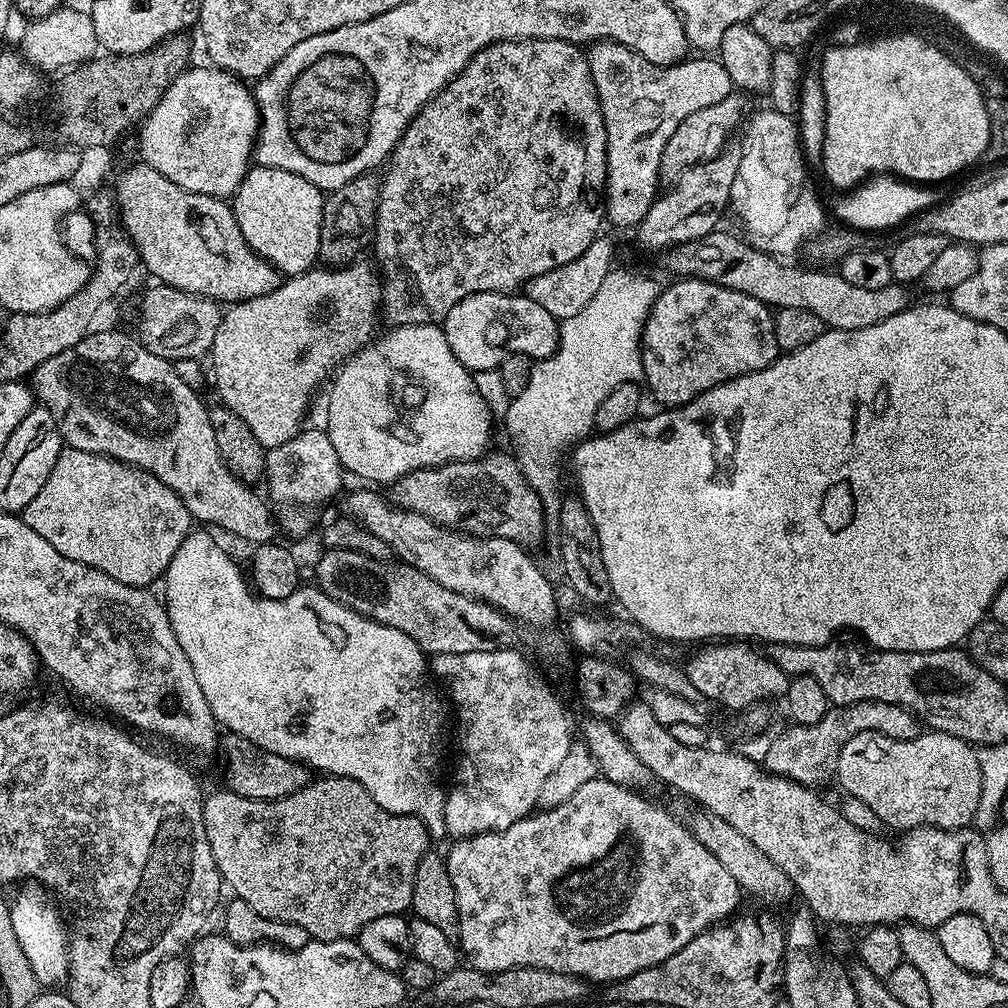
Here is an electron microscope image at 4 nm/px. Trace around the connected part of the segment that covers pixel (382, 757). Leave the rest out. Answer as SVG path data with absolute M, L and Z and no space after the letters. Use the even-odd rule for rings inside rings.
M193 530L178 546L178 554L170 558L170 566L163 574L164 596L162 603L168 610L170 626L178 638L178 646L186 650L186 658L190 658L190 666L194 666L194 678L198 678L198 686L202 686L202 694L206 694L206 702L210 702L210 710L214 714L217 725L221 729L238 734L254 746L262 750L270 750L270 754L282 754L282 758L297 760L300 764L308 765L309 769L329 776L345 776L354 778L374 798L378 806L390 814L416 816L426 826L429 837L445 835L444 799L446 788L440 785L440 763L444 760L444 727L450 720L450 712L444 709L445 697L441 689L434 683L430 675L430 664L426 654L402 630L394 630L385 624L374 622L330 598L319 587L301 586L290 598L281 600L265 600L250 587L249 581L240 573L238 565L232 561L232 556L211 536L211 531Z

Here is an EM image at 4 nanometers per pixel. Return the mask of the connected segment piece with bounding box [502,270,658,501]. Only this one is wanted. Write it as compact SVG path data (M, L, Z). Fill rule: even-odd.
M619 270L608 272L598 294L594 294L594 298L590 298L590 302L586 302L586 306L582 306L578 314L559 321L560 341L556 352L544 360L535 361L530 370L530 382L526 382L526 390L511 397L508 412L502 417L502 424L508 427L508 432L512 435L512 444L517 448L515 451L519 459L523 461L522 467L529 484L545 501L555 498L556 483L560 480L560 472L552 461L556 452L562 451L563 448L571 449L577 442L593 435L598 406L602 406L606 394L610 394L614 386L643 381L640 335L644 332L644 324L657 295L658 287L656 288L655 282L644 276L634 276L630 272Z

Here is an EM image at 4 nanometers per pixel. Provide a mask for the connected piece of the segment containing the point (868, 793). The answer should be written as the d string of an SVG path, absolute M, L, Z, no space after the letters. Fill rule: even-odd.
M921 731L909 740L886 738L886 734L863 732L854 734L836 763L835 779L847 795L860 798L878 814L881 825L900 828L901 833L913 828L966 828L975 821L978 798L982 794L982 770L980 754L973 745L962 738L954 738L945 732Z

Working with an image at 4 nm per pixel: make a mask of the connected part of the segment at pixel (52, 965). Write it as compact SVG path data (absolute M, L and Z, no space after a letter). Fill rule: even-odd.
M28 882L21 888L24 889L17 894L16 901L11 901L8 909L14 938L18 938L18 946L22 946L22 954L26 954L30 970L34 970L37 985L63 985L68 978L69 933L66 931L65 921L44 885Z

